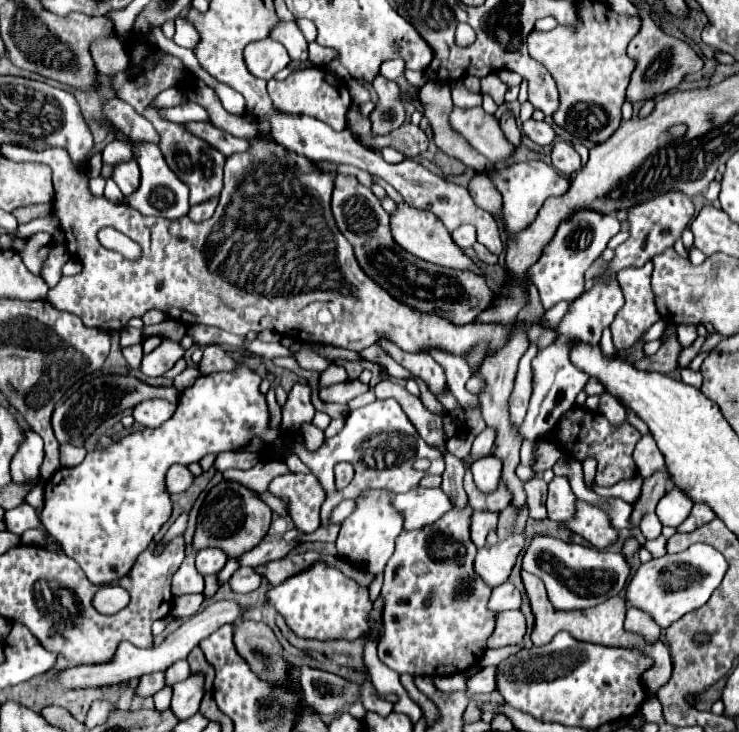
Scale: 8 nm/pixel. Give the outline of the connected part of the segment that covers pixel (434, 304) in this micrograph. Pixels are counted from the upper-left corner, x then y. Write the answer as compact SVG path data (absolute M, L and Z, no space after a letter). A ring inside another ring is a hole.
M337 176L331 200L333 216L341 234L355 248L355 256L361 268L391 296L401 300L413 310L435 312L439 316L449 318L455 324L475 322L481 312L491 308L497 302L497 294L485 284L481 276L465 270L441 268L429 262L423 262L409 252L405 252L399 244L395 244L391 236L391 216L383 210L381 200L373 194L371 188L363 186L355 176Z

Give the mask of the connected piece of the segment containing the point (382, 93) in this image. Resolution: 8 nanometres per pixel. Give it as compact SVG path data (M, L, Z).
M377 76L373 80L373 88L375 88L379 100L375 104L375 110L369 114L371 134L385 136L405 122L405 118L407 118L405 106L401 102L401 92L395 82L389 82L383 76Z

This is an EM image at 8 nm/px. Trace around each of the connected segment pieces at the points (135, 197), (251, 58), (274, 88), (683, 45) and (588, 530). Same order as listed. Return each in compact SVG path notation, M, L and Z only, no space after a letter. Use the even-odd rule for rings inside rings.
M133 142L133 152L137 154L137 162L141 168L141 186L129 196L129 206L139 210L145 216L163 216L169 220L177 220L189 212L189 188L171 172L159 146L155 144L137 144Z
M271 38L255 40L245 48L245 64L249 72L263 80L271 80L279 70L283 70L289 64L289 60L291 58L285 46Z
M311 66L311 68L297 70L281 82L271 80L267 84L267 92L275 108L279 108L279 112L299 112L299 114L315 116L317 120L323 120L337 132L341 132L347 126L347 108L351 106L347 84L337 76L333 76L325 66Z
M641 10L641 18L643 18L643 26L627 48L629 56L635 60L635 70L631 74L631 82L627 88L629 102L641 102L641 100L655 98L659 94L667 94L669 90L677 88L687 74L699 72L703 68L703 60L687 42L661 32L657 24L649 18L647 10Z
M577 502L577 516L565 524L569 530L581 534L585 540L589 540L599 550L607 548L617 538L617 532L613 530L607 514L585 502Z

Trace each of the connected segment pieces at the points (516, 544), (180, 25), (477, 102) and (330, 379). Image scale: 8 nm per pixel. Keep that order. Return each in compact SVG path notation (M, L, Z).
M509 534L495 546L479 548L473 568L487 586L491 588L499 586L509 578L515 558L519 552L523 552L523 546L525 546L523 534Z
M177 18L175 20L175 26L177 26L177 32L175 32L175 44L179 44L179 46L183 46L183 48L189 48L189 50L193 50L195 46L197 46L197 30L195 28L191 28L191 24L187 24L187 20L183 20L183 18Z
M453 82L451 84L451 94L453 94L453 104L457 108L473 108L481 106L481 94L473 94L463 88L463 82Z
M333 362L333 364L319 376L319 388L323 388L323 386L331 386L331 384L335 384L335 382L343 382L343 380L347 380L347 372L345 372L345 368L343 368L339 362Z

